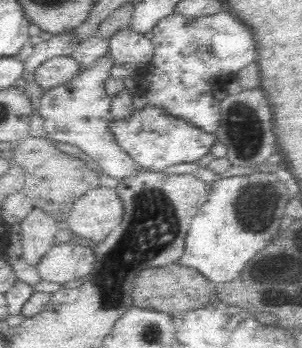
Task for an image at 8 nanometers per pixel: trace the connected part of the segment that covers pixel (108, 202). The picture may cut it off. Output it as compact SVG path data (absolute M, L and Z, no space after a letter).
M98 187L79 197L64 222L71 235L89 239L98 245L122 221L124 206L120 196L108 187Z

